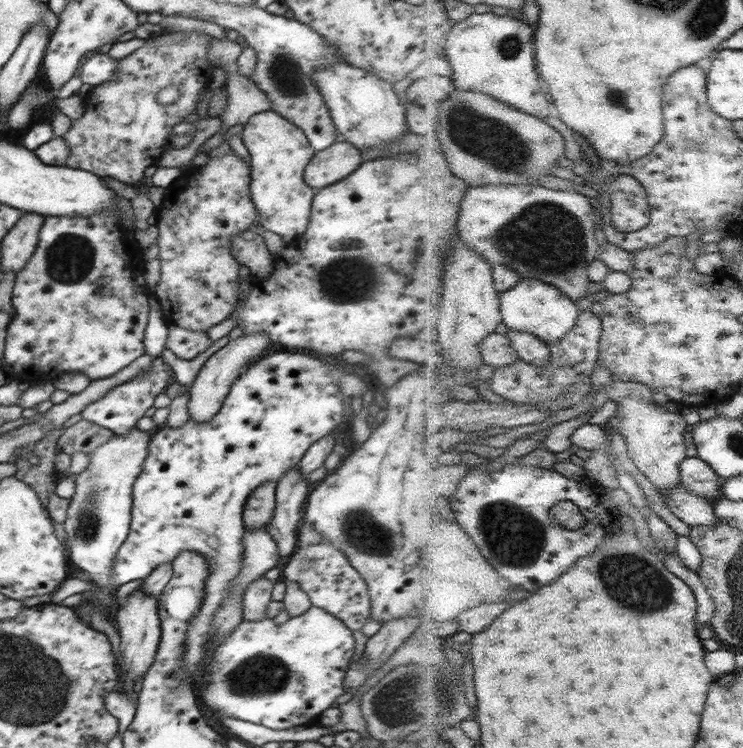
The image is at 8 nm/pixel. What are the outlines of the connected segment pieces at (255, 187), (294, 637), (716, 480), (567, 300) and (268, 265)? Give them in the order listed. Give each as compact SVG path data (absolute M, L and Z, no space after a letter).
M274 111L252 116L244 125L241 138L250 153L249 192L257 210L257 223L278 234L287 246L291 246L308 228L316 190L306 184L303 172L315 150L310 146L304 130Z
M314 605L306 613L272 628L267 618L261 622L243 620L212 654L214 657L204 675L208 685L199 693L199 702L211 714L242 719L273 730L316 724L320 714L326 708L336 706L348 692L344 678L356 646L352 631L340 618Z
M699 455L688 458L682 467L683 485L699 496L718 502L723 498L723 478L719 472Z
M526 278L516 288L503 292L503 319L511 330L530 332L546 340L549 345L558 344L579 324L582 311L564 290L538 278Z
M248 230L245 235L234 235L229 250L236 261L250 268L251 276L265 279L274 271L274 256L258 233Z

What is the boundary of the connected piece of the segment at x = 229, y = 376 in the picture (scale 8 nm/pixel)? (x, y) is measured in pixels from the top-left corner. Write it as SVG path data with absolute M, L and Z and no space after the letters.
M243 334L238 339L227 341L227 344L222 348L216 349L215 353L204 362L189 388L188 412L190 412L191 420L194 420L194 422L210 422L214 418L214 414L223 405L232 383L236 381L239 374L248 369L250 364L268 354L264 350L268 348L270 342L271 340L266 334Z

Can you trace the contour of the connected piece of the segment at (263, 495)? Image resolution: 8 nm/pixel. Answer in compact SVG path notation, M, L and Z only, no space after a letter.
M268 482L252 492L242 510L246 530L256 531L271 523L276 508L276 488L276 482Z

